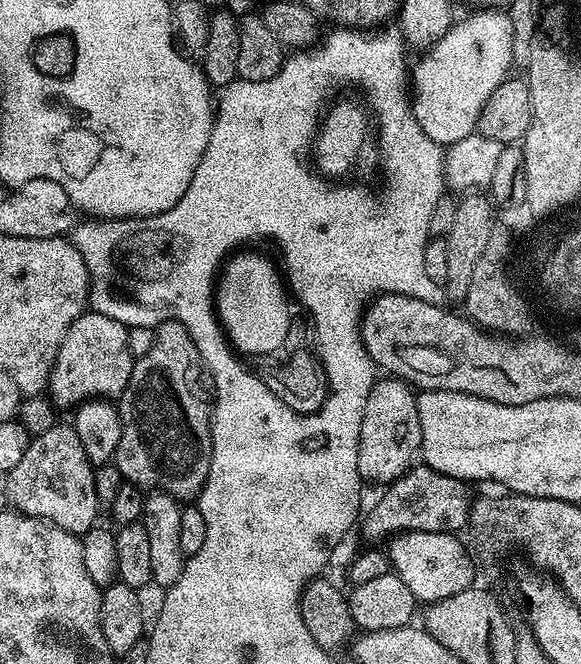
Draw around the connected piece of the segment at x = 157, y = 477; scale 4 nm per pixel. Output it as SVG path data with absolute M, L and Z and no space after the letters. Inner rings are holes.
M162 320L155 325L155 330L156 337L154 338L154 346L150 350L150 354L139 357L133 363L130 382L126 386L126 390L118 397L120 421L122 422L122 438L118 442L118 450L114 457L114 463L118 466L120 473L124 475L127 483L137 484L139 488L145 490L166 492L180 502L188 502L191 501L188 500L191 496L192 499L199 497L200 492L204 488L206 478L210 474L210 458L212 457L212 405L214 403L214 396L210 391L209 381L206 379L204 360L200 357L198 346L194 346L194 338L190 338L186 326L182 326L178 320Z

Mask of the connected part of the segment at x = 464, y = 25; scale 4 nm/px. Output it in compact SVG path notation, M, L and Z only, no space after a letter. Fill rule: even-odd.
M480 10L462 20L457 19L445 34L432 42L422 58L410 70L410 99L412 113L423 133L442 146L461 141L475 133L480 116L490 95L509 77L516 45L513 26L507 11Z

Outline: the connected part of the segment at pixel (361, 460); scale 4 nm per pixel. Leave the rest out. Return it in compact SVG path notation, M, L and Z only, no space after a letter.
M380 378L372 385L366 410L362 410L362 430L358 446L358 468L365 481L373 480L379 486L411 472L421 451L422 422L418 422L417 393L407 380Z

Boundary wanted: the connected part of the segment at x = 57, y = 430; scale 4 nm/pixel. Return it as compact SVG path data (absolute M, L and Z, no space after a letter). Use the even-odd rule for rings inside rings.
M57 422L46 434L32 437L32 442L26 450L26 458L14 466L14 470L6 473L4 488L8 491L8 500L17 512L28 516L36 516L39 520L49 520L54 526L66 530L70 534L81 537L90 529L97 527L102 511L100 495L96 489L96 468L88 459L86 450L82 450L82 442L78 438L75 427L71 423Z

